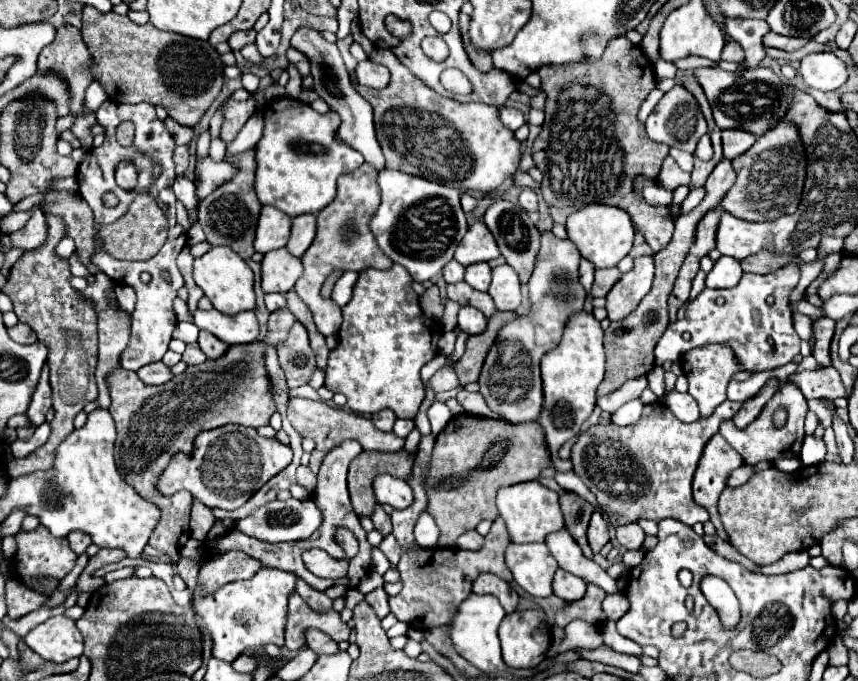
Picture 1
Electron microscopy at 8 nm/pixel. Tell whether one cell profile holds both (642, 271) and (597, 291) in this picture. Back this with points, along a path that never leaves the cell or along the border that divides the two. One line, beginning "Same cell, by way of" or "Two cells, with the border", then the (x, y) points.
Two cells, with the border (606, 297), (614, 283), (623, 274)

